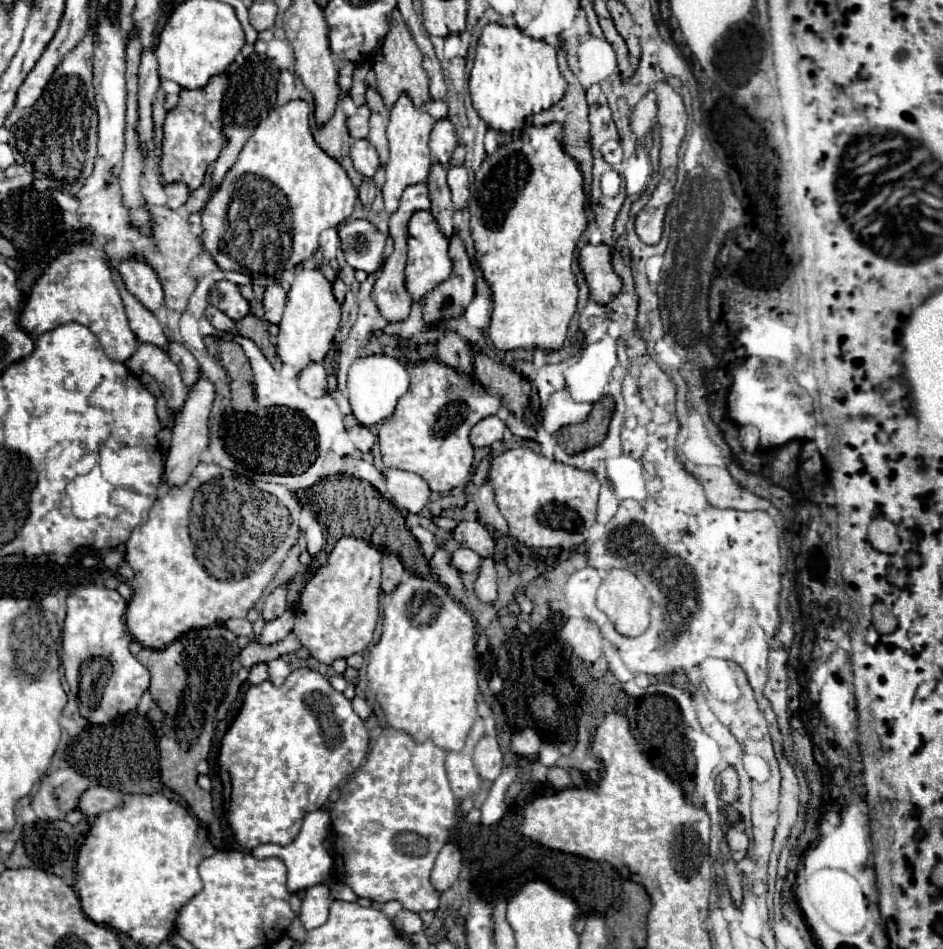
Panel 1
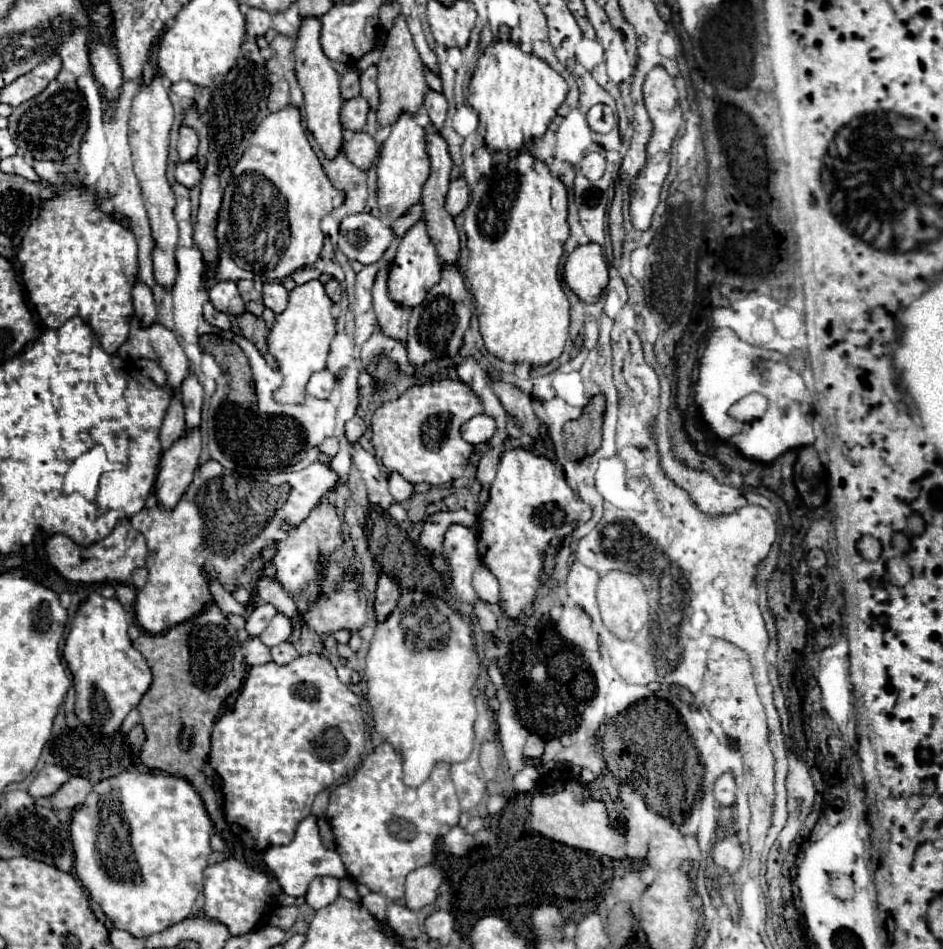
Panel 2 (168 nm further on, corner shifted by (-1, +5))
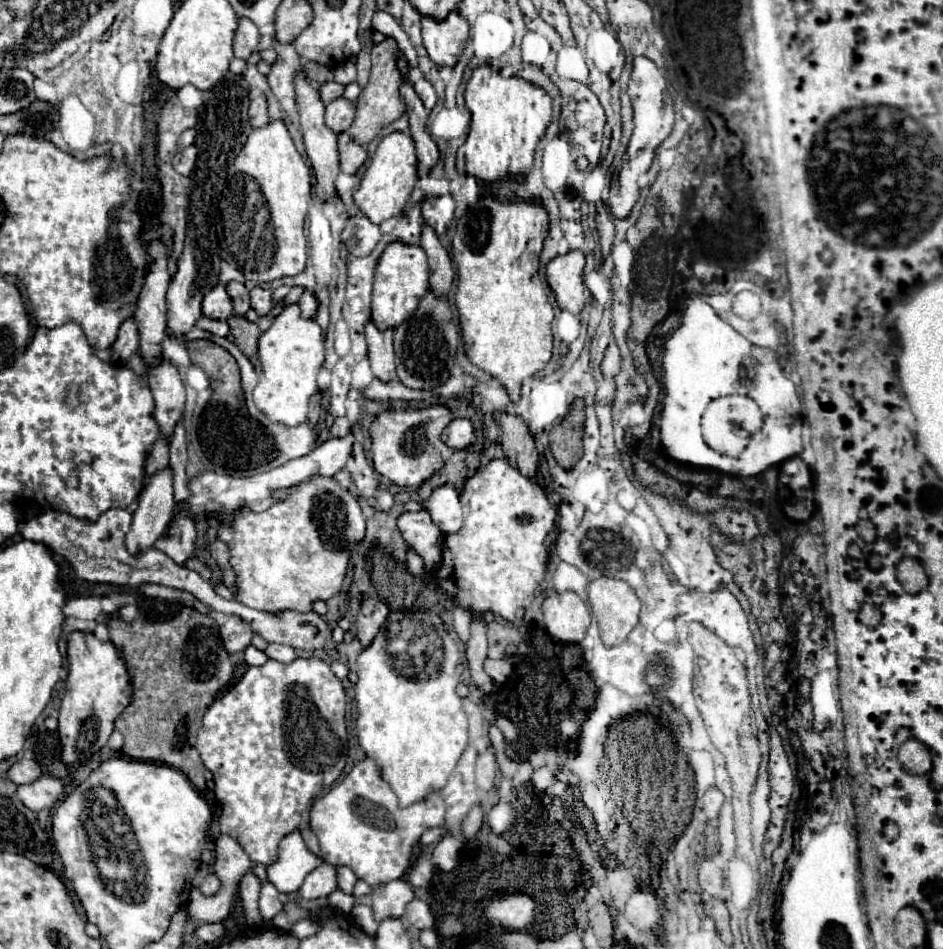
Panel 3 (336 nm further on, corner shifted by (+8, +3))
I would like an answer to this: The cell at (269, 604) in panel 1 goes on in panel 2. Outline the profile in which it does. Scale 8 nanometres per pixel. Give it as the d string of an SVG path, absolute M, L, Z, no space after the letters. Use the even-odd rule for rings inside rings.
M257 604L257 606L253 608L253 612L249 614L249 618L247 618L247 624L245 624L245 630L247 630L249 638L259 636L259 634L267 628L269 620L271 620L275 614L277 614L275 606L271 606L271 604Z

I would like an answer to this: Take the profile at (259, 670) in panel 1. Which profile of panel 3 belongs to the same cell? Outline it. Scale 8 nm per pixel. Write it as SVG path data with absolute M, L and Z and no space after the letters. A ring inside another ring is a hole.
M248 646L248 648L244 650L244 660L246 660L248 666L262 666L268 658L266 658L266 654L264 654L262 650L258 650L258 648L254 648L254 646Z

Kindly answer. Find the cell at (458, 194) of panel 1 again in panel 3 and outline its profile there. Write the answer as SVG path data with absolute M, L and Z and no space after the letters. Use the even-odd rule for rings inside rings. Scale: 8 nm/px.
M452 194L428 198L422 202L422 220L426 220L426 224L430 224L440 236L450 226L454 218L454 208L456 208L456 202Z

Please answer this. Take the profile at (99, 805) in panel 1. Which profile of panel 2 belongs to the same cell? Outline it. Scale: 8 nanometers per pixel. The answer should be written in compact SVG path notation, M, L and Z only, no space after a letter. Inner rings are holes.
M71 776L55 794L51 794L49 804L53 806L53 810L63 810L63 808L73 810L85 802L89 792L91 792L89 780L85 780L81 776Z

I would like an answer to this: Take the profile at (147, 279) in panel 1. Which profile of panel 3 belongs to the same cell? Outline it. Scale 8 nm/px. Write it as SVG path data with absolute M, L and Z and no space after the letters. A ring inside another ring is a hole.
M130 316L122 322L120 332L118 332L118 340L112 346L114 348L112 364L126 364L128 358L138 350L138 342L140 342L138 324L136 324L134 316Z

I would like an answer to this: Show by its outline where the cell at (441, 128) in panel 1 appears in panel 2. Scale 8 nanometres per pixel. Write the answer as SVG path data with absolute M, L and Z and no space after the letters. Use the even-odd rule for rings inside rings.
M429 90L425 94L425 102L423 106L427 108L427 114L431 118L431 122L435 124L437 130L441 130L443 122L445 122L445 116L447 116L447 100L441 92L435 92L435 90Z

